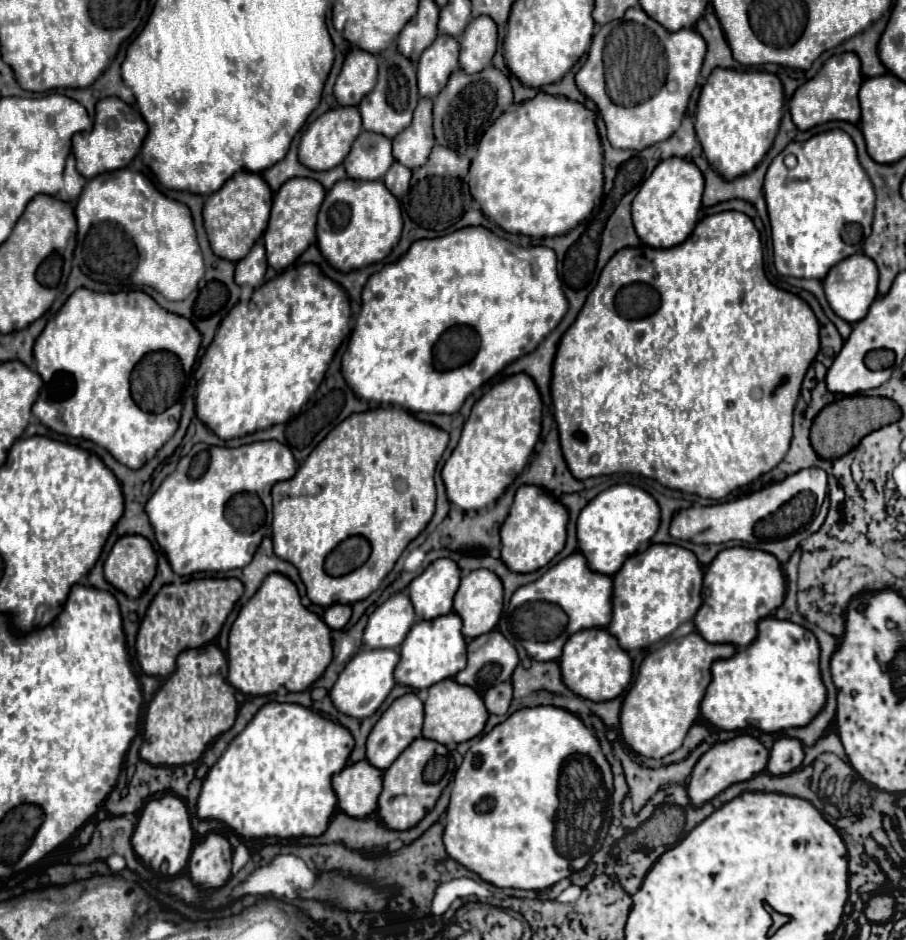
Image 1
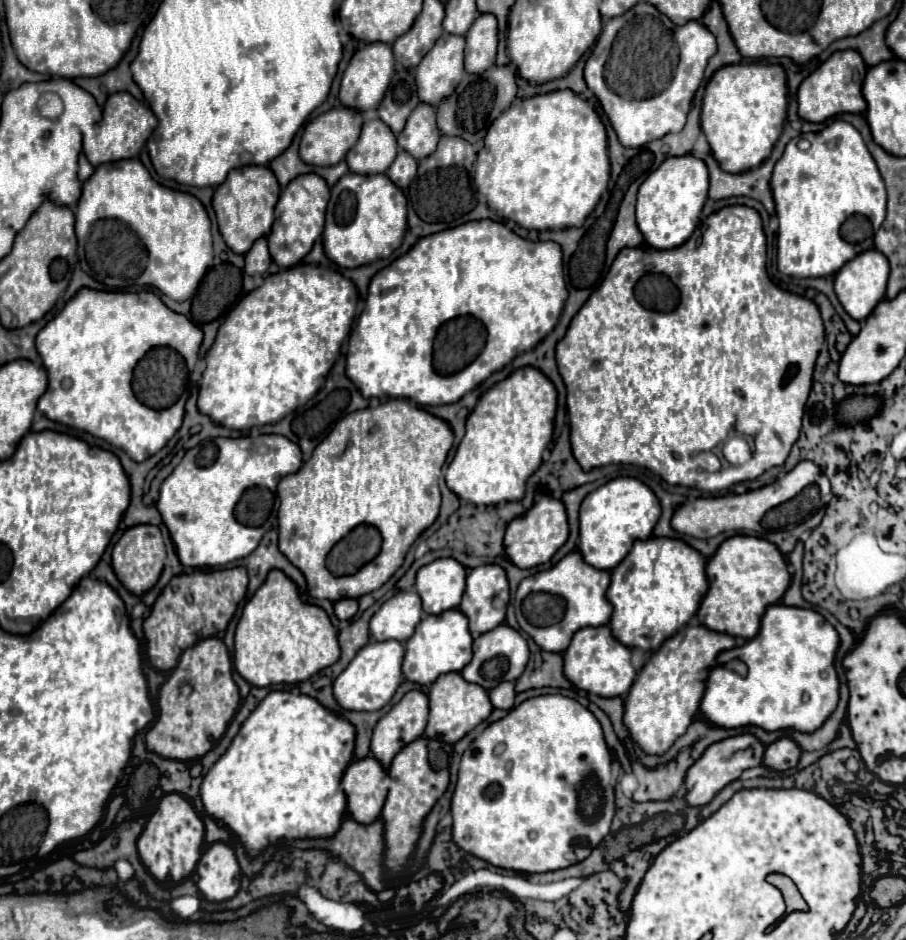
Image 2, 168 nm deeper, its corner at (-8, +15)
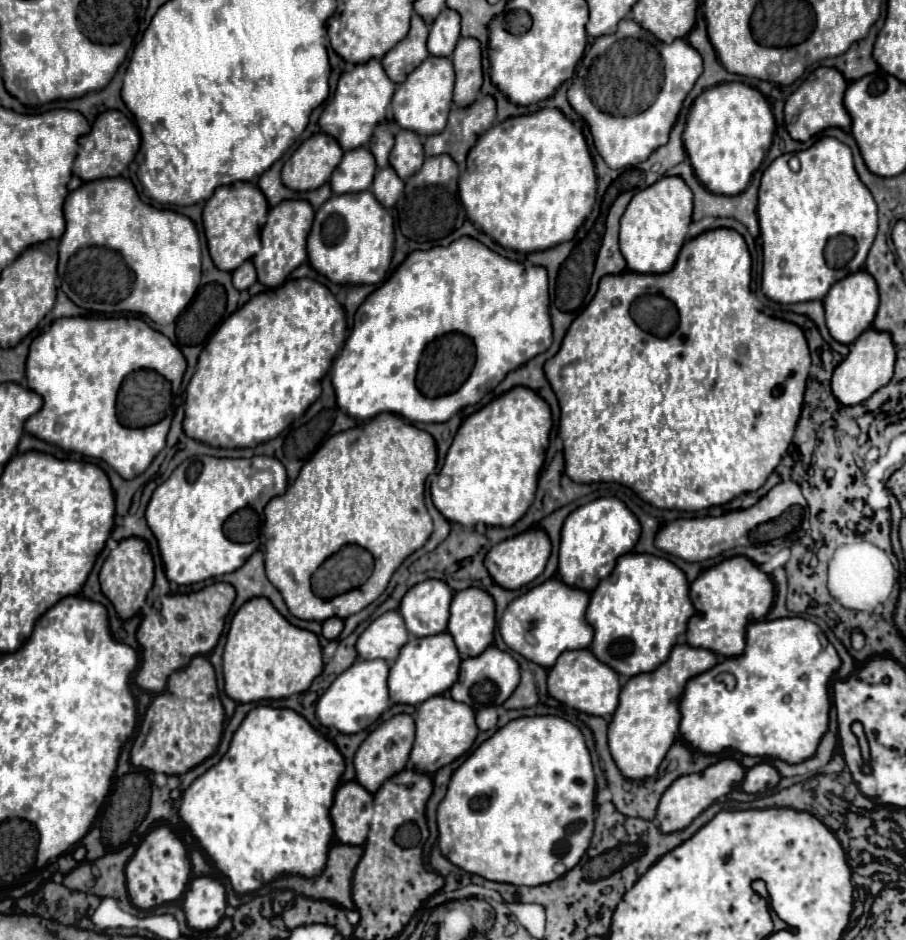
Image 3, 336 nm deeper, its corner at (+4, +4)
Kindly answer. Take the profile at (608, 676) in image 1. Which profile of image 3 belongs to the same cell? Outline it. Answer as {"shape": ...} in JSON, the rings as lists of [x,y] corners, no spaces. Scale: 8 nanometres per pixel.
{"shape":[[[575,649],[561,653],[557,663],[549,671],[549,695],[589,715],[609,717],[617,709],[619,691],[621,691],[619,675],[615,671],[609,671],[605,663],[597,663],[597,659],[593,659],[593,653],[589,649]]]}

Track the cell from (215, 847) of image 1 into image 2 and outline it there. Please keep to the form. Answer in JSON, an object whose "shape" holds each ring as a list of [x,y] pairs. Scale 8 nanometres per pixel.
{"shape":[[[211,844],[195,870],[197,888],[209,902],[223,902],[237,894],[241,882],[241,870],[233,850],[223,844]]]}

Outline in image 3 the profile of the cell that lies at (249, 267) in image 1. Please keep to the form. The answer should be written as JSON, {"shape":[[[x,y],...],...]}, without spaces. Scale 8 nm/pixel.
{"shape":[[[245,261],[239,269],[233,271],[233,285],[239,291],[251,287],[255,281],[257,281],[257,273],[255,273],[255,267],[251,261]]]}

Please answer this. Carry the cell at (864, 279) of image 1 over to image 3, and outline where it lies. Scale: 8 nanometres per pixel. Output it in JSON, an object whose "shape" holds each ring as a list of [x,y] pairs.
{"shape":[[[857,271],[857,275],[847,275],[845,279],[837,281],[829,289],[829,295],[825,295],[823,305],[825,305],[825,319],[827,319],[829,333],[839,343],[849,345],[865,329],[869,329],[871,323],[873,323],[873,319],[875,319],[875,313],[877,313],[877,307],[879,307],[877,283],[875,283],[875,279],[867,271]]]}

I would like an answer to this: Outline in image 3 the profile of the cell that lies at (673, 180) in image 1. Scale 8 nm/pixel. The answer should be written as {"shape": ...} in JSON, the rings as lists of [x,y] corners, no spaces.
{"shape":[[[661,177],[653,187],[647,187],[633,195],[631,203],[621,217],[621,253],[627,261],[627,269],[635,273],[665,273],[673,267],[681,245],[685,243],[693,211],[693,193],[681,179]]]}

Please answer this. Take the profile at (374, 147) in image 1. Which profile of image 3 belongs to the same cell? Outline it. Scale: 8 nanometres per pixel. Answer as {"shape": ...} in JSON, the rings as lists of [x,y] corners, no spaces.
{"shape":[[[357,147],[357,151],[345,151],[341,163],[331,175],[333,193],[357,193],[371,187],[377,171],[373,153],[367,147]]]}

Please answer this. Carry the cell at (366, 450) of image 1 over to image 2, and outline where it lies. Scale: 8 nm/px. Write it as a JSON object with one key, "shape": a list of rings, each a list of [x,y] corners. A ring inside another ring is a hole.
{"shape":[[[391,398],[391,400],[383,402],[383,404],[379,404],[377,408],[365,408],[365,410],[361,410],[361,412],[353,412],[353,414],[345,416],[345,420],[337,422],[337,426],[333,428],[333,432],[313,450],[313,456],[303,464],[303,468],[301,468],[299,472],[295,472],[295,474],[291,474],[291,476],[285,476],[285,478],[281,480],[281,484],[279,484],[279,488],[277,488],[277,496],[279,496],[279,512],[277,512],[277,518],[279,518],[279,550],[281,550],[281,554],[283,554],[295,568],[299,568],[299,570],[303,572],[303,576],[305,576],[305,580],[307,580],[307,594],[309,594],[311,598],[327,598],[327,600],[331,600],[331,602],[341,600],[341,596],[343,596],[343,598],[361,598],[363,594],[369,594],[369,592],[381,588],[381,586],[395,574],[395,570],[403,564],[405,554],[407,554],[407,550],[411,548],[411,544],[419,538],[419,534],[421,534],[425,528],[429,528],[429,526],[435,522],[435,518],[437,518],[437,514],[439,514],[441,492],[439,492],[439,486],[437,486],[437,478],[439,478],[439,474],[441,474],[441,468],[443,468],[443,464],[445,464],[445,460],[447,460],[447,454],[449,454],[451,446],[453,446],[453,432],[451,432],[449,424],[447,424],[445,420],[441,420],[441,418],[437,418],[437,416],[433,416],[433,414],[429,414],[429,412],[425,412],[425,410],[421,410],[421,408],[417,408],[417,406],[413,406],[409,400],[401,400],[401,398],[393,400],[393,398]],[[357,522],[359,522],[359,524],[377,524],[377,528],[381,528],[381,534],[377,532],[377,528],[373,528],[373,526],[357,526]],[[325,556],[327,556],[327,570],[329,570],[333,576],[349,576],[349,574],[355,574],[361,566],[365,566],[367,562],[371,562],[375,556],[377,556],[377,560],[373,560],[373,564],[369,564],[369,568],[365,568],[365,572],[357,572],[357,576],[349,576],[349,580],[333,580],[333,576],[329,576],[329,572],[325,572]]]}

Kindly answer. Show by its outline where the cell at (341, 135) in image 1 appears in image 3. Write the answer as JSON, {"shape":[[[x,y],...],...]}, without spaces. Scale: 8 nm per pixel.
{"shape":[[[317,133],[301,143],[301,147],[283,165],[283,183],[295,191],[317,189],[329,181],[329,175],[343,157],[343,149],[331,135]]]}

